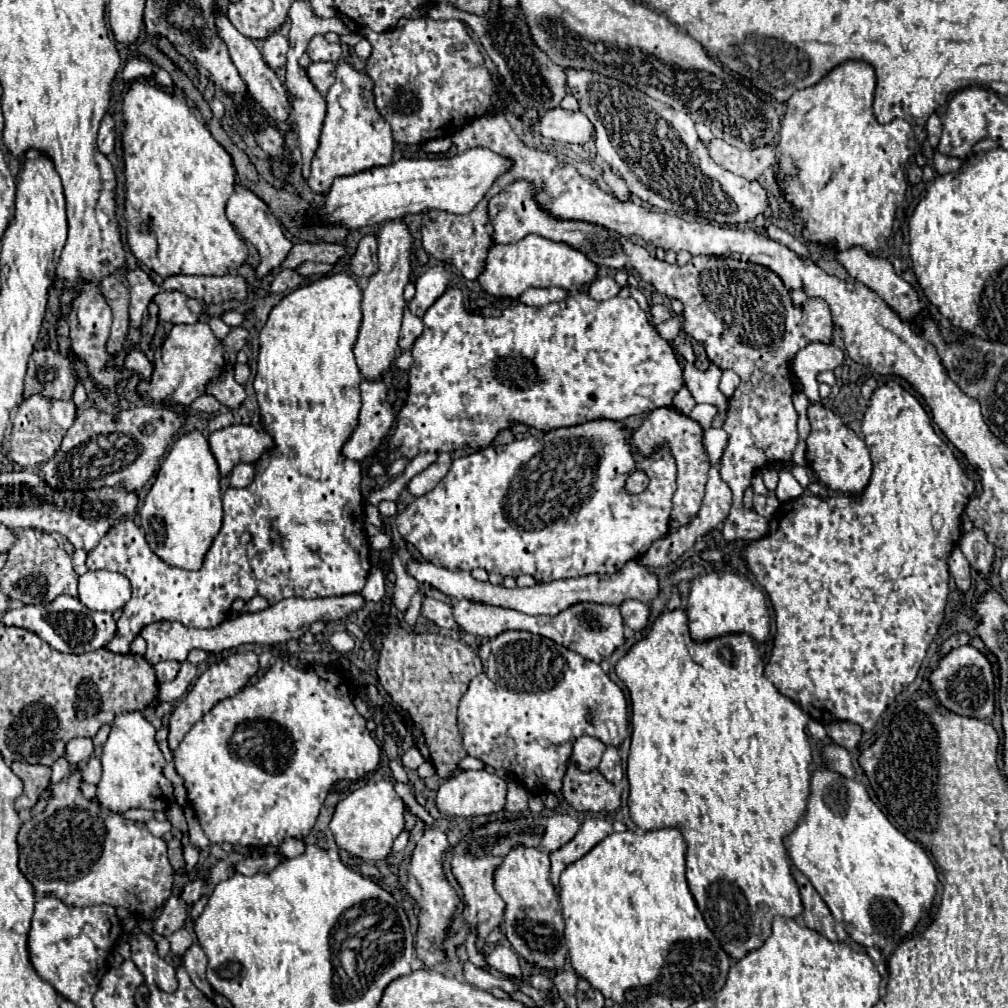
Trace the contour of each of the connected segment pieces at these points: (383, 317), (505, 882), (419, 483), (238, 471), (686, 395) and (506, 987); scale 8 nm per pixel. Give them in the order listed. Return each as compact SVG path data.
M396 220L386 222L378 232L378 272L374 276L370 276L368 286L364 288L364 294L362 294L362 326L360 326L358 340L354 344L356 364L362 372L362 376L368 378L368 380L380 378L382 372L386 372L390 368L392 360L396 358L398 332L400 332L400 326L402 326L402 312L406 308L402 292L404 292L406 284L410 282L410 270L412 270L410 268L410 252L412 252L412 236L410 236L408 224L406 222L396 222Z
M514 848L498 866L494 874L494 886L506 902L504 934L512 950L522 956L530 966L548 972L562 970L568 958L568 948L564 942L564 920L560 900L554 884L550 882L548 854L536 848Z
M442 452L442 454L438 456L438 460L436 460L430 468L426 468L424 472L420 472L418 476L414 476L414 478L410 480L410 484L408 484L408 494L410 494L410 496L424 496L426 492L430 492L430 490L448 474L448 468L450 468L450 466L452 466L450 454Z
M238 464L230 474L232 488L246 488L254 480L254 466L252 464Z
M682 388L676 396L674 396L674 400L672 400L672 406L674 408L678 408L682 414L686 414L688 416L688 412L692 412L692 408L694 408L694 398L690 396L690 392L686 390L686 388Z
M460 945L457 948L457 955L460 963L463 965L464 977L470 984L483 990L489 990L492 987L499 987L510 995L519 990L519 986L510 980L496 978L484 969L477 968L469 961L466 947L463 946L464 945Z

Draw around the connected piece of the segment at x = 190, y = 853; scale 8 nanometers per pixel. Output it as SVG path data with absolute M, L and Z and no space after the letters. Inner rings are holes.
M190 844L184 848L183 855L186 862L185 870L193 871L199 860L199 850Z

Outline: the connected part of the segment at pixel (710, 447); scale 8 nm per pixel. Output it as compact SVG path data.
M708 428L708 430L704 432L704 448L706 448L712 464L718 464L722 452L724 452L724 448L726 448L726 442L728 442L728 434L726 434L722 428L720 428L720 430Z

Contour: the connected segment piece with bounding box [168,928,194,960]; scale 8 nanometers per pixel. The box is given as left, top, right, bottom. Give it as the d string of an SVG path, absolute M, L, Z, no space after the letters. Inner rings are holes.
M180 928L178 932L174 932L168 940L170 940L170 946L172 946L172 956L176 956L180 960L184 956L184 952L194 944L192 936L190 936L190 932L186 928Z

